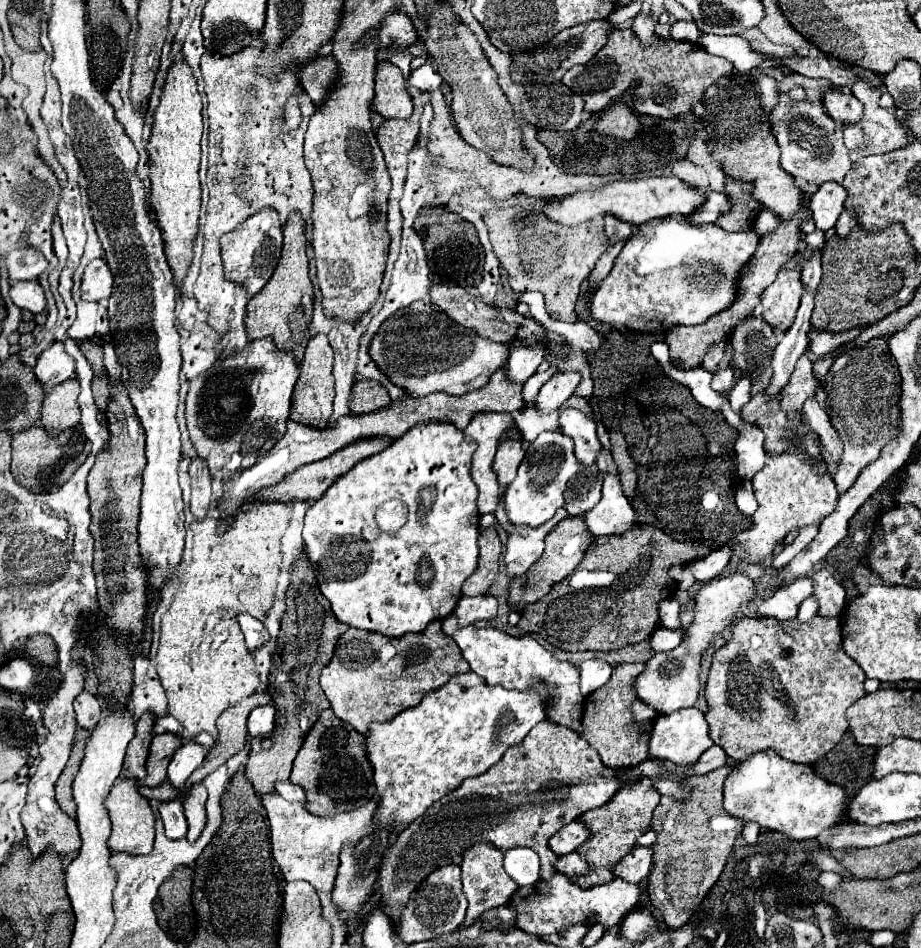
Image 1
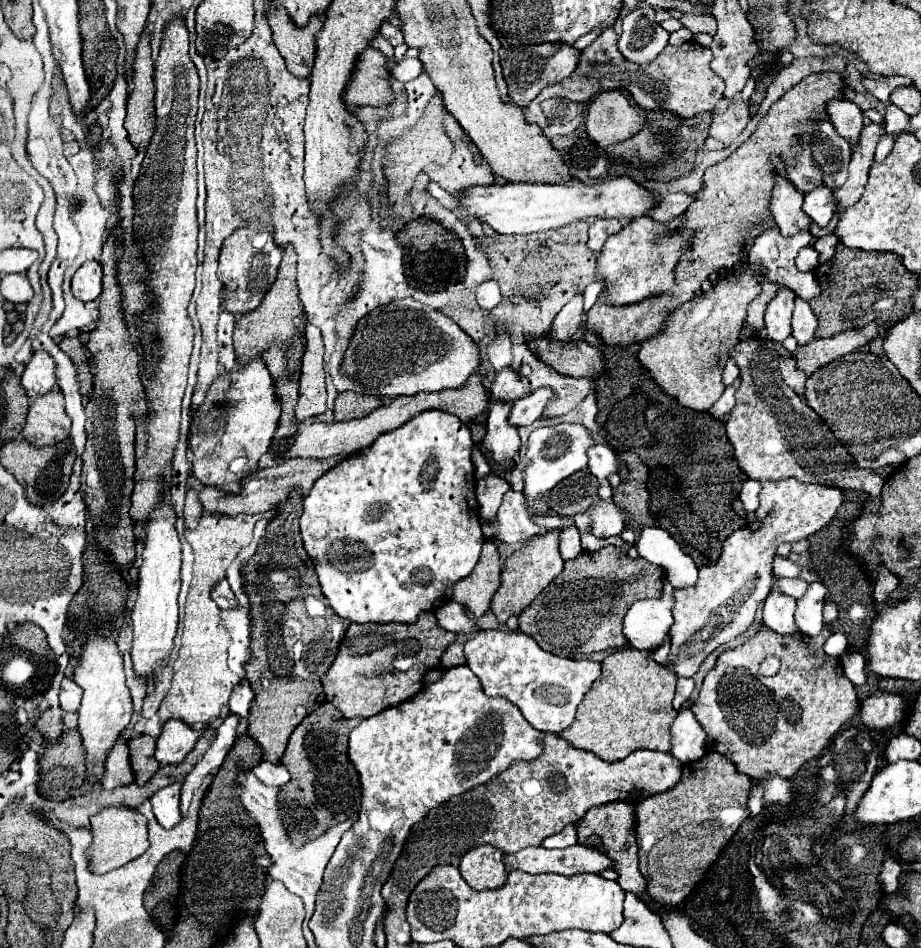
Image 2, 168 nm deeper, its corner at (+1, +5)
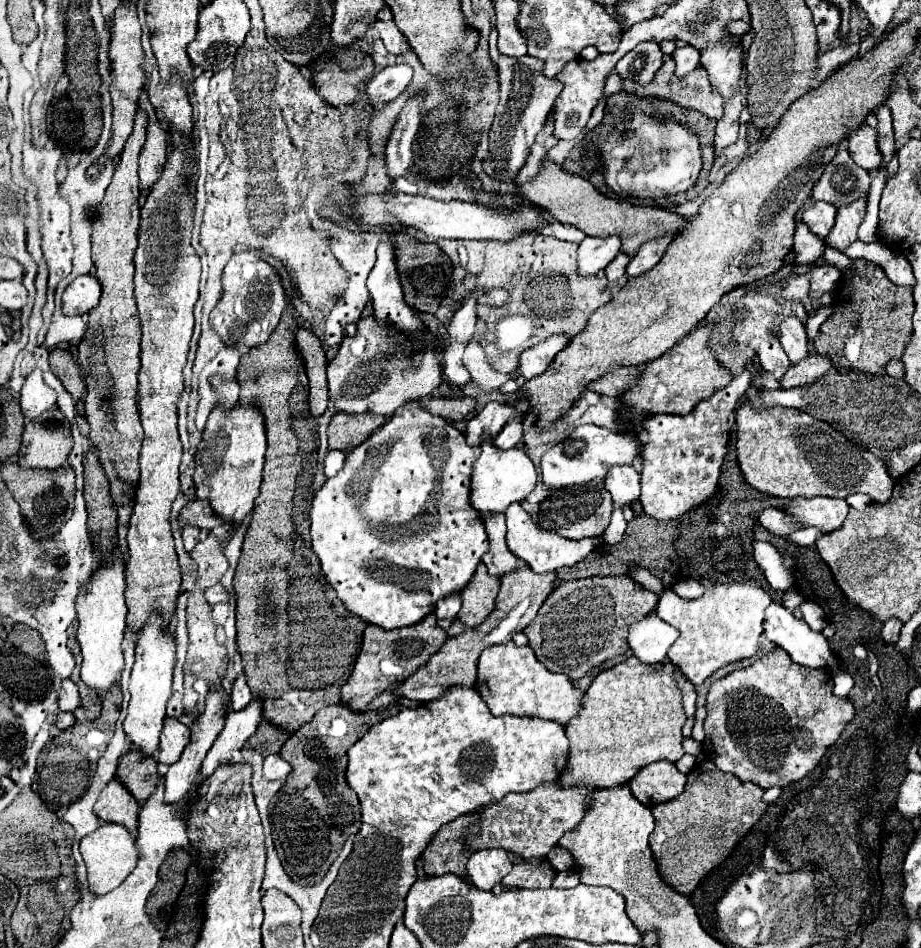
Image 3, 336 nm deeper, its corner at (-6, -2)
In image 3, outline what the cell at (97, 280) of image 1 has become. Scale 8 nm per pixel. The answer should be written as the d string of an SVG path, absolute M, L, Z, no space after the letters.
M93 274L77 276L63 294L63 312L73 314L87 314L99 304L101 298L101 282Z

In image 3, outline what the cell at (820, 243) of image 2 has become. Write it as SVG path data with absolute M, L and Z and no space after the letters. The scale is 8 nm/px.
M827 262L813 264L813 268L811 268L811 296L813 296L813 300L819 298L823 292L833 290L839 278L841 278L839 268L835 268Z

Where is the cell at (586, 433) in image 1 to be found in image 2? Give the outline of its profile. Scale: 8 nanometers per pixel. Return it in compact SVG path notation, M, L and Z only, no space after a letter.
M594 445L588 453L590 457L590 473L594 477L598 477L598 481L606 481L612 473L620 473L620 465L618 465L618 457L610 447L598 447Z

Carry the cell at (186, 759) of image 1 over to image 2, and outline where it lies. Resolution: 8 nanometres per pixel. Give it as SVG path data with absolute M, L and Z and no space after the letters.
M180 719L166 721L162 733L156 739L156 761L160 763L178 763L182 761L198 741L200 733L194 731Z

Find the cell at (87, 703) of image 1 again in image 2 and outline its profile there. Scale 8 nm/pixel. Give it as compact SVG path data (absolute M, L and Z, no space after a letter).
M64 681L66 685L60 689L60 707L64 711L78 711L78 705L82 701L82 689L74 681Z

